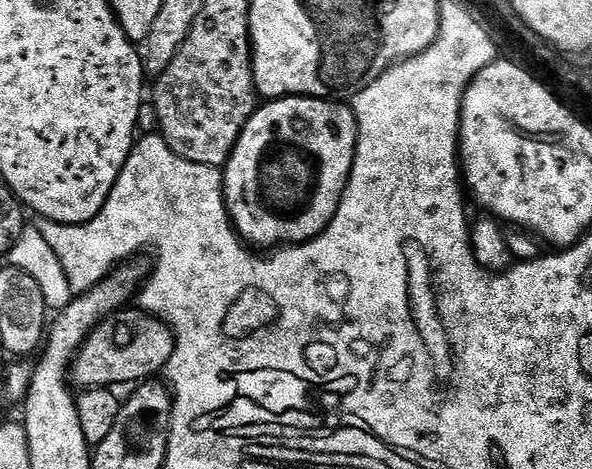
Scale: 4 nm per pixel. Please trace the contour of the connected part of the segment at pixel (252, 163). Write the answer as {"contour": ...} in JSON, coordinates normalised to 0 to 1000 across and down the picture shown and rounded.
{"contour":[[[476,205],[441,220],[438,228],[434,228],[429,245],[416,260],[416,269],[409,277],[409,286],[399,305],[399,316],[392,324],[392,335],[385,339],[385,348],[375,367],[378,377],[378,424],[385,429],[385,458],[390,461],[392,478],[399,484],[407,505],[410,505],[421,522],[431,525],[434,531],[459,533],[468,525],[514,520],[520,512],[527,512],[537,499],[549,495],[549,490],[554,488],[556,473],[559,473],[564,465],[564,456],[571,448],[574,424],[584,405],[588,382],[595,369],[598,337],[601,335],[603,288],[601,243],[586,220],[534,213],[529,205]]]}

